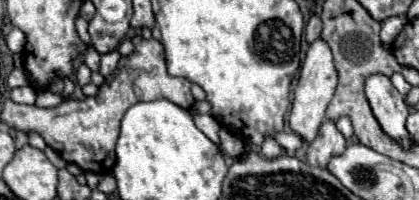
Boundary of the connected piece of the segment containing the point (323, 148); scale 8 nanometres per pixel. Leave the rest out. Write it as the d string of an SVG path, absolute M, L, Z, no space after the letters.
M326 119L320 125L318 137L314 141L308 143L308 163L314 167L326 167L328 159L334 155L340 155L346 147L346 139L344 135L338 131L336 121Z

